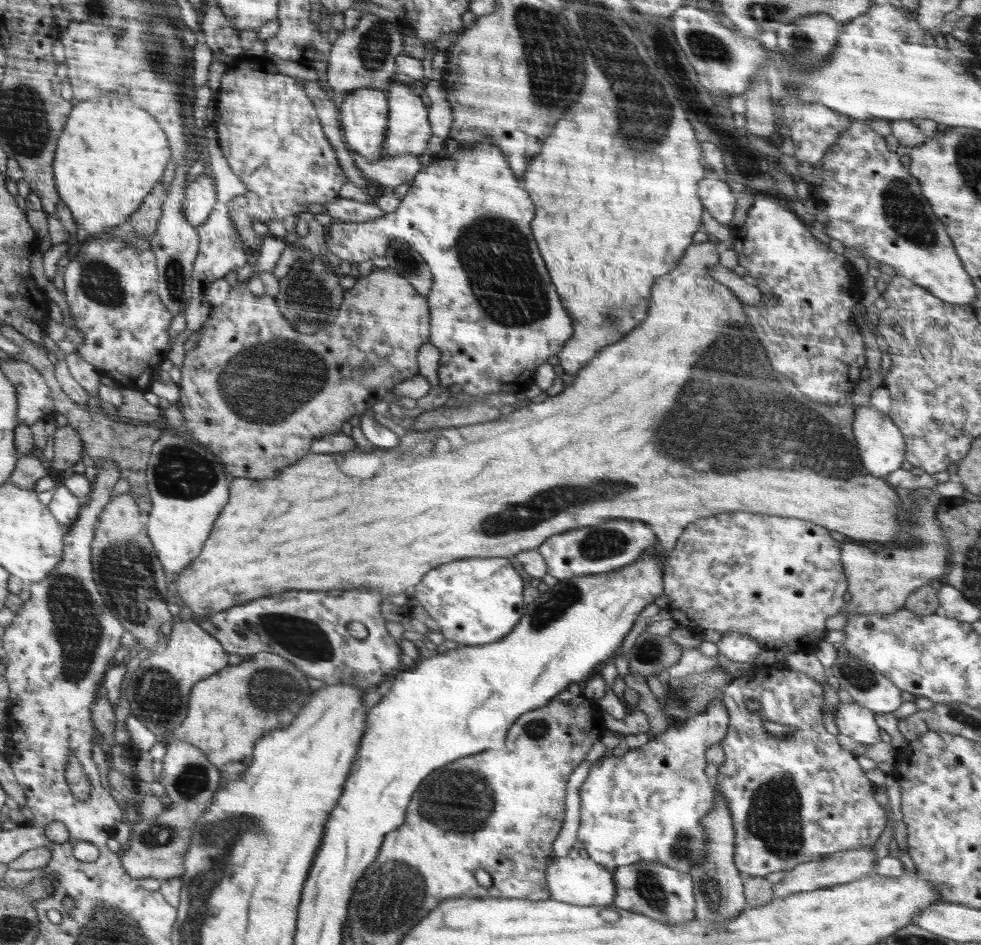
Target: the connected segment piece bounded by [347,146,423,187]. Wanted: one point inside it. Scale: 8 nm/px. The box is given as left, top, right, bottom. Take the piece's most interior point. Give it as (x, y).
(394, 170)

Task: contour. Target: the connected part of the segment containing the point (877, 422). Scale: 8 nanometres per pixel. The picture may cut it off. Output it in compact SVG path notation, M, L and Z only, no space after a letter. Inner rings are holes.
M860 405L855 410L853 433L859 448L862 464L873 477L888 476L901 467L905 461L906 443L902 431L892 419L872 405Z

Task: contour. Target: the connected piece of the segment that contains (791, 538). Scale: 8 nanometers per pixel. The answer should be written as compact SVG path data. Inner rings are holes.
M748 512L721 513L714 517L701 518L686 526L682 535L677 539L674 548L668 552L664 565L662 604L686 630L701 634L705 630L714 630L720 633L738 632L752 638L762 648L769 650L782 650L790 652L809 652L822 641L826 629L826 618L834 616L842 610L845 600L844 594L848 590L846 572L842 570L841 546L842 543L832 539L828 529L815 523L799 518L776 517L773 515L760 515Z

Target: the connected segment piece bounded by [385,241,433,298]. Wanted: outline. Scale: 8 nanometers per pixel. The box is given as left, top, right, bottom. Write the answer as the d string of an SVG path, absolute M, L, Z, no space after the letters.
M402 241L390 243L385 257L388 268L394 269L412 284L420 296L427 298L433 285L431 270L410 244Z

